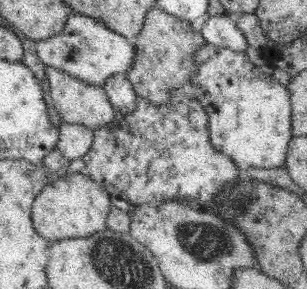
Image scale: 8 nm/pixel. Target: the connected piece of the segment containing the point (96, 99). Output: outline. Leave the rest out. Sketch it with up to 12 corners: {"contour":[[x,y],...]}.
{"contour":[[50,66],[51,101],[62,122],[95,131],[115,121],[103,88]]}

